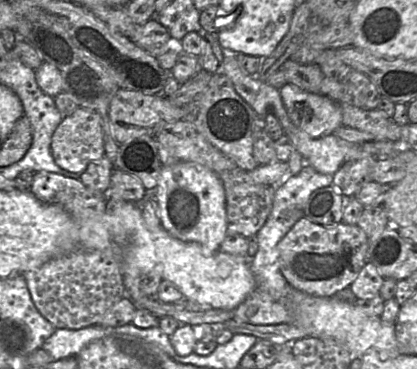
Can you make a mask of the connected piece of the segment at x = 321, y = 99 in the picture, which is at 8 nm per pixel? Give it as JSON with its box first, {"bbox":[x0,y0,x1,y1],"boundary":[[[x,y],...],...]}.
{"bbox":[279,83,342,137],"boundary":[[[286,83],[279,90],[292,123],[311,137],[331,135],[342,126],[340,103],[291,83]]]}

